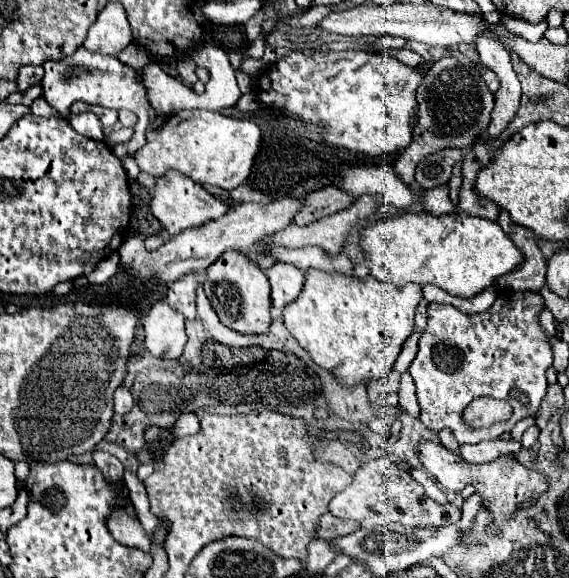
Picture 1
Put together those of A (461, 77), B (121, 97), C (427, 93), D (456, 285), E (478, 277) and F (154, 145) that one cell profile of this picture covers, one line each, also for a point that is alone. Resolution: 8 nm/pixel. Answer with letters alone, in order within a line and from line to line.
A C
B
D E
F

